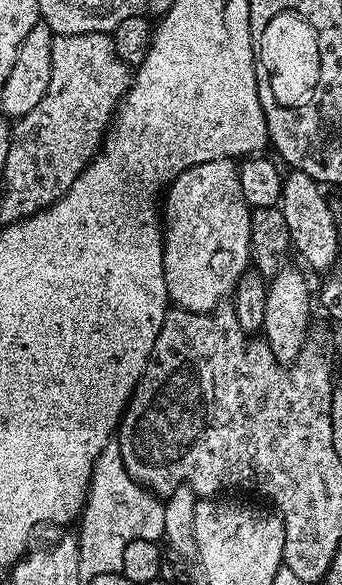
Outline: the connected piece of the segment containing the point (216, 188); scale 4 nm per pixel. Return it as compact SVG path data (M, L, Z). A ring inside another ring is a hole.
M220 158L218 160L211 161L210 163L200 163L196 165L192 165L190 168L187 168L186 171L179 173L178 176L176 176L175 180L172 181L171 185L167 188L164 200L166 199L166 211L164 210L164 227L163 230L164 234L164 251L163 251L163 277L166 279L166 289L168 293L169 300L175 305L178 306L181 309L186 309L191 311L192 313L209 313L212 312L213 309L217 308L223 301L221 301L225 295L226 298L228 296L231 296L236 289L236 285L241 279L241 275L250 267L251 264L251 253L250 253L250 247L251 247L251 235L250 235L250 227L251 227L251 208L248 206L247 202L245 201L242 193L242 185L240 181L240 171L239 166L237 165L237 162L233 158Z

